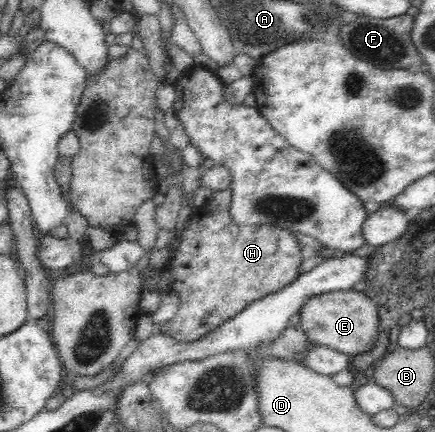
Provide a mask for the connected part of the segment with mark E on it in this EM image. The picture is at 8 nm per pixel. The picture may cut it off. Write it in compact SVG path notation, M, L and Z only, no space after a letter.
M338 290L308 298L298 312L300 327L306 338L342 354L356 355L372 348L378 334L377 306L370 295L362 291Z

